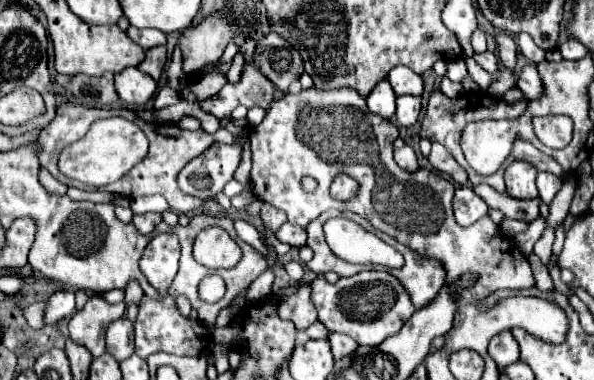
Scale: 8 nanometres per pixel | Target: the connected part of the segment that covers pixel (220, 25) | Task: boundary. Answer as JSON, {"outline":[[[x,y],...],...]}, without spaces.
{"outline":[[[206,17],[198,27],[182,31],[180,49],[184,55],[184,73],[196,73],[208,63],[216,63],[232,41],[232,27],[226,17]]]}

